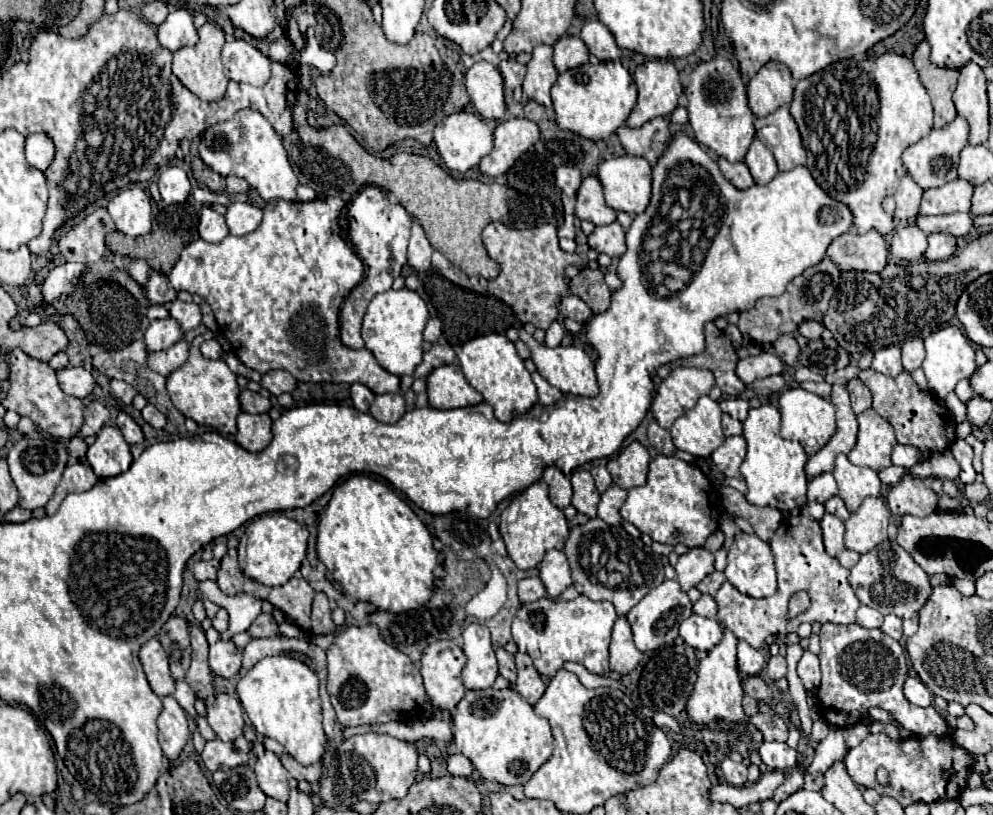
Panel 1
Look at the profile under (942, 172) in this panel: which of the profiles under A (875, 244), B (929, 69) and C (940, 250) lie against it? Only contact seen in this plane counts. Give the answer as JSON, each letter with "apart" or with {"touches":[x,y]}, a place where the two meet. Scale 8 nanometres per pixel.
{"A":"apart","B":{"touches":[945,124]},"C":"apart"}

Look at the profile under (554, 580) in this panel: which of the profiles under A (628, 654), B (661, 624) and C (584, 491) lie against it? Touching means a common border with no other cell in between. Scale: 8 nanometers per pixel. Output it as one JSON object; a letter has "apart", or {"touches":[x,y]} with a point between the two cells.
{"A":"apart","B":"apart","C":"apart"}

